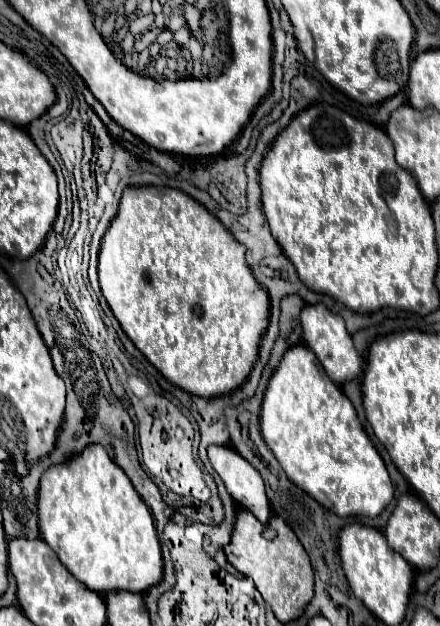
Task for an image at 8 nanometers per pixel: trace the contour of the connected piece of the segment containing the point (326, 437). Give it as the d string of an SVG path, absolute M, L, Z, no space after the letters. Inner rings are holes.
M296 345L284 353L264 393L260 433L288 479L340 517L376 517L394 495L388 469L362 429L356 409L320 367L316 355Z

